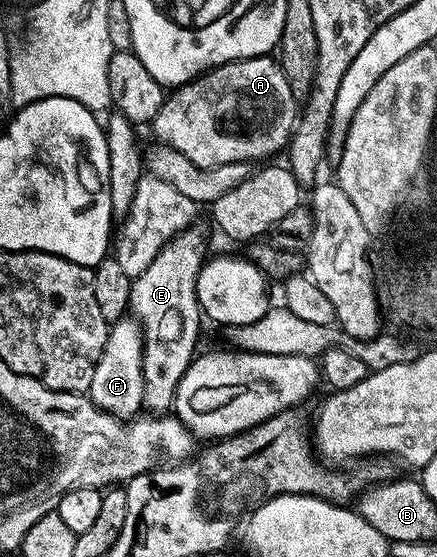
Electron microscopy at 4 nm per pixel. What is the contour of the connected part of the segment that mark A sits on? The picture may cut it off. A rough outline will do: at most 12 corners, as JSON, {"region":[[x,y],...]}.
{"region":[[236,59],[170,90],[153,139],[200,167],[284,152],[285,68]]}

